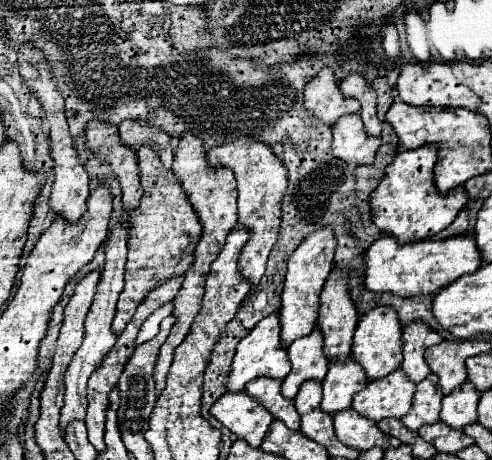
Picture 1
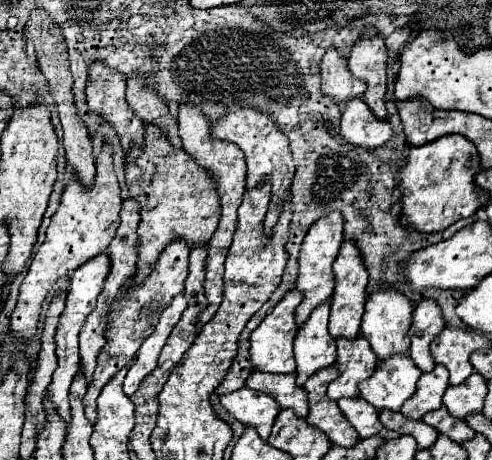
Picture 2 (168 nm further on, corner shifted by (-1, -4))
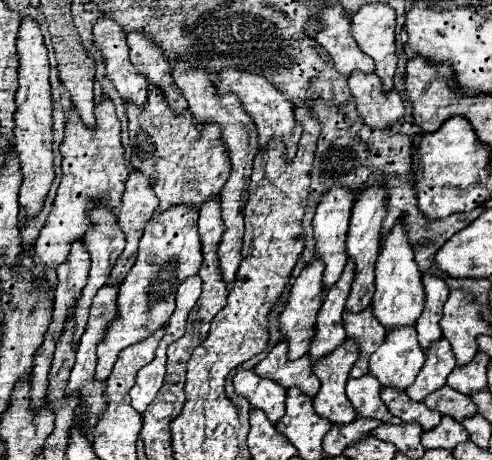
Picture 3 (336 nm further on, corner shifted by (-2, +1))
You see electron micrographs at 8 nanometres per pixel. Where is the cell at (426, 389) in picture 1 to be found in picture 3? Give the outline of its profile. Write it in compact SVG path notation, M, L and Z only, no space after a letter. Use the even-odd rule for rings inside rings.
M446 338L436 340L430 344L430 352L426 352L426 362L414 380L414 384L408 388L408 396L416 402L422 402L430 392L442 388L446 384L446 376L456 366L456 358L452 354L450 342Z

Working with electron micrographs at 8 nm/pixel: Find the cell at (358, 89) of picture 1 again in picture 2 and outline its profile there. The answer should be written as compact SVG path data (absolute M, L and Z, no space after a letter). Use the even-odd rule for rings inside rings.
M367 29L363 39L355 43L349 55L349 71L353 77L363 79L367 83L367 91L363 101L369 105L377 119L387 119L383 95L385 95L385 61L387 61L387 47L383 37L375 33L375 29Z

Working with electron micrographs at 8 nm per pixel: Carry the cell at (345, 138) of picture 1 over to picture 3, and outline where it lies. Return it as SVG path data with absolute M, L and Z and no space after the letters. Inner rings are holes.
M352 72L348 76L348 84L356 98L358 112L370 128L388 128L404 116L408 102L394 88L390 92L382 92L382 82L376 72Z

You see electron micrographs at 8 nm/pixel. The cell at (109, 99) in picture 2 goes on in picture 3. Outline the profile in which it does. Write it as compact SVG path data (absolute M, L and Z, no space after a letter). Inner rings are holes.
M104 16L94 24L94 44L102 50L106 74L114 82L122 100L134 100L140 106L146 104L146 78L130 64L126 36L122 36L122 30L112 16Z

